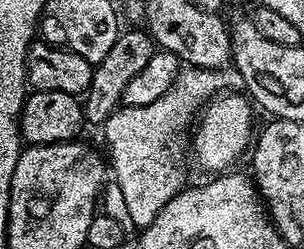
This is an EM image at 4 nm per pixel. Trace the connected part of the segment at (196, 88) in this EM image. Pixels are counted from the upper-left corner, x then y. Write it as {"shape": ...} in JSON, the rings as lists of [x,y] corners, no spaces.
{"shape":[[[192,66],[183,68],[176,81],[162,97],[153,103],[139,106],[121,106],[104,121],[102,132],[108,147],[110,169],[114,171],[115,184],[122,188],[126,207],[129,208],[130,219],[141,229],[149,226],[162,209],[185,186],[182,169],[184,143],[182,137],[189,123],[199,114],[199,111],[216,96],[239,90],[242,87],[241,75],[232,67],[222,69],[198,69]]]}

